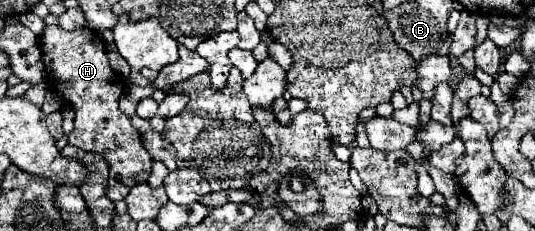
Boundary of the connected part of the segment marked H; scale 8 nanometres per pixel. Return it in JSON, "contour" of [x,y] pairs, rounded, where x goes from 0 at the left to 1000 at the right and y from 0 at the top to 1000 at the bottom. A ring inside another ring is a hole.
{"contour":[[[93,108],[75,152],[75,203],[80,268],[88,273],[90,368],[97,342],[97,385],[112,403],[142,489],[138,567],[127,584],[127,619],[157,654],[187,662],[206,723],[198,801],[202,861],[232,861],[250,801],[277,784],[284,680],[269,645],[258,567],[243,532],[243,506],[236,506],[221,472],[221,429],[224,394],[232,394],[232,359],[202,273],[198,186],[179,134],[168,134],[161,117],[120,134],[108,108]]]}

